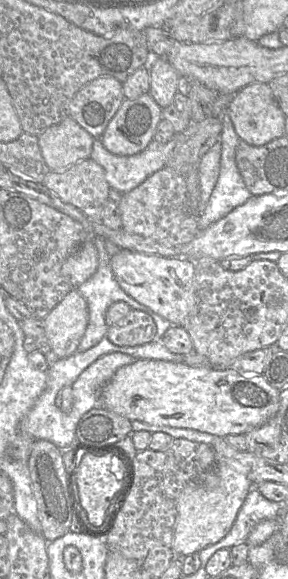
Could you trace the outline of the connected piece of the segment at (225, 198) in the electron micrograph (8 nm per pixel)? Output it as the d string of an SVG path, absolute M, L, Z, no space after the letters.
M223 114L221 122L219 176L208 203L202 207L199 213L199 231L223 218L234 208L244 204L252 196L243 181L235 161L235 152L240 138L228 114Z

